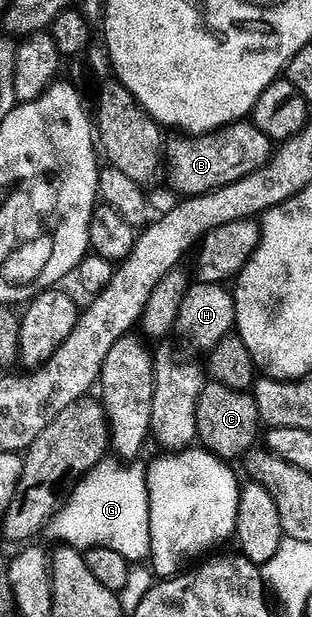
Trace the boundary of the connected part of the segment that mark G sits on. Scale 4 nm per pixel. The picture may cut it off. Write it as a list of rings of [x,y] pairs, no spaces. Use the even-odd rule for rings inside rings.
[[[110,456],[103,458],[81,478],[42,534],[54,544],[68,545],[83,552],[90,548],[111,548],[127,563],[145,563],[153,555],[149,465],[142,460],[126,465]],[[130,542],[138,542],[138,546],[146,546],[146,550],[138,550],[138,554],[134,554],[134,550],[130,550]]]

